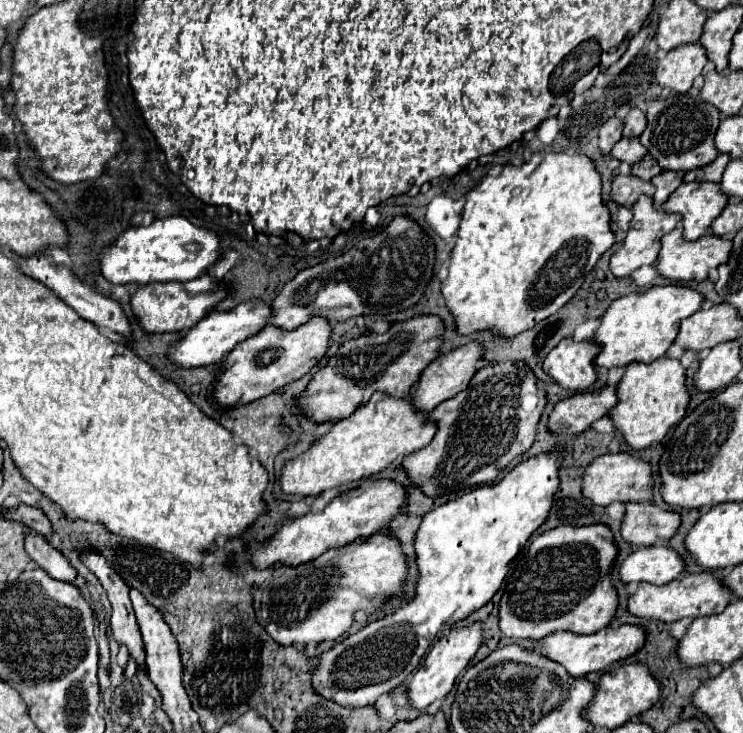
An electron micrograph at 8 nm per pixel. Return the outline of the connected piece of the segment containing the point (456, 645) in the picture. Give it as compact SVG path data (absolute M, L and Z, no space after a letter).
M478 623L470 627L462 627L462 629L452 629L448 635L438 639L434 647L430 649L430 653L426 655L424 663L416 669L412 679L406 683L406 695L408 695L410 707L424 711L430 703L448 695L454 687L456 677L466 669L468 661L474 657L478 647L480 647L480 625Z

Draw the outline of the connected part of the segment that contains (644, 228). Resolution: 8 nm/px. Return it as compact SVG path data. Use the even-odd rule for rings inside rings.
M640 197L632 205L632 211L634 211L634 217L630 221L630 229L628 229L622 245L616 249L616 253L610 259L610 271L614 273L614 277L628 277L632 271L636 271L642 265L654 265L656 253L660 251L660 237L670 233L672 229L676 229L678 223L682 221L680 215L656 211L652 207L652 199L648 199L648 197Z

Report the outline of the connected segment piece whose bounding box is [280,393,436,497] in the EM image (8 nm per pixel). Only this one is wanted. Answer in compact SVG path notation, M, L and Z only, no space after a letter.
M374 393L372 399L366 405L362 405L356 413L336 421L332 429L326 435L322 435L306 453L284 463L280 475L282 493L316 497L326 489L360 481L384 471L396 459L406 457L432 441L436 425L424 423L426 417L426 413L416 413L412 409L410 397L396 399L384 393Z

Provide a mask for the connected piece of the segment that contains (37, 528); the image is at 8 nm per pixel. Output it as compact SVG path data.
M20 503L20 505L14 507L14 509L4 509L2 515L4 515L8 521L22 523L24 527L32 529L34 533L46 537L48 541L52 539L52 527L50 527L50 521L48 521L48 517L46 517L40 509L36 509L36 507L28 507L28 505Z

